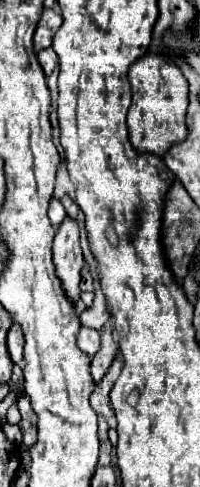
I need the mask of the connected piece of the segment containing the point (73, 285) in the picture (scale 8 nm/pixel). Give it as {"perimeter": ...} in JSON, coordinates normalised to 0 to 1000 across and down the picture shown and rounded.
{"perimeter":[[[330,441],[270,487],[270,548],[330,606],[380,618],[400,610],[400,552],[420,548],[400,511],[400,466],[390,450]]]}

